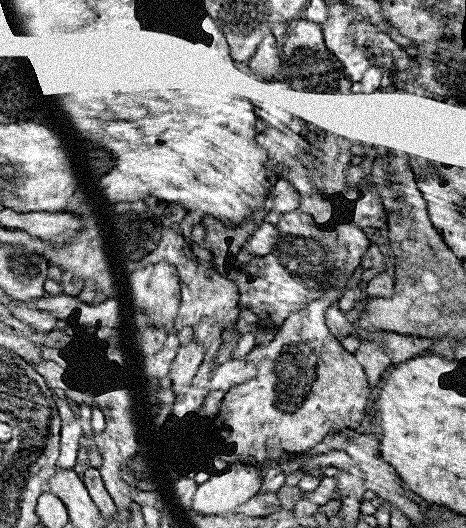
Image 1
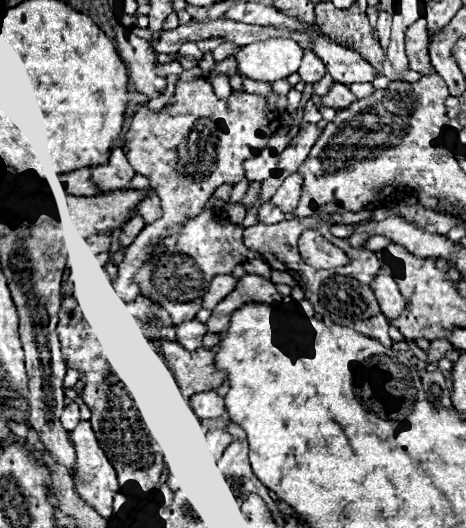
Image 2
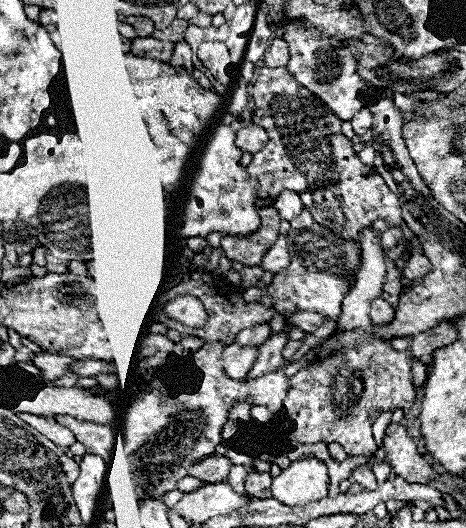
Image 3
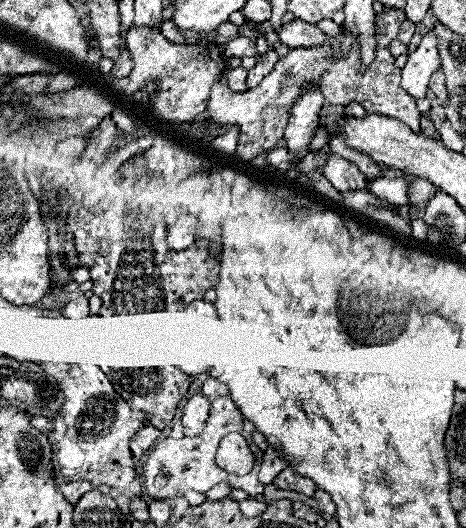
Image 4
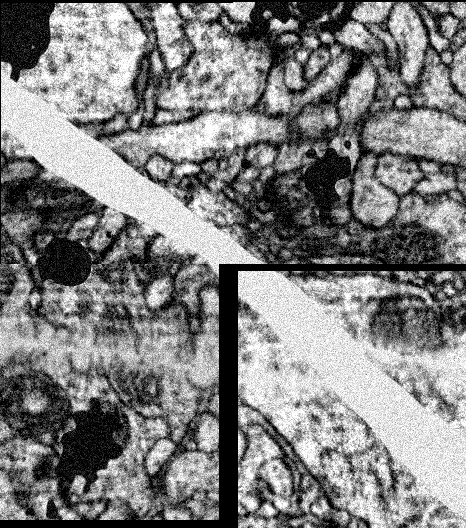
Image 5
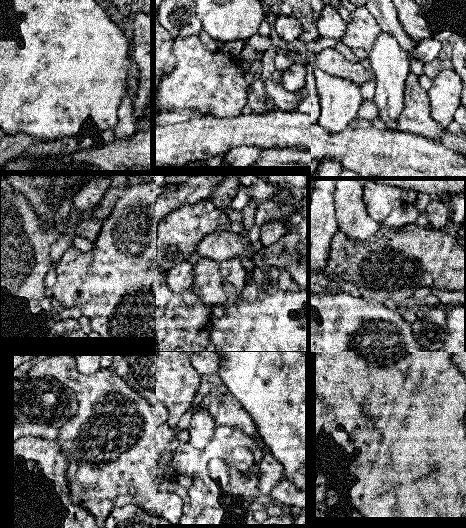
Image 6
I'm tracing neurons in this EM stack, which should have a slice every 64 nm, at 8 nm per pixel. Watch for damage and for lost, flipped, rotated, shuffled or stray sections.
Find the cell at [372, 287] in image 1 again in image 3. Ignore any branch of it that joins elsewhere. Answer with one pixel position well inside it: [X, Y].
[418, 264]

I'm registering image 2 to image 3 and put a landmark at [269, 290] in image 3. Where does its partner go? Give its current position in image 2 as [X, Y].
[243, 257]

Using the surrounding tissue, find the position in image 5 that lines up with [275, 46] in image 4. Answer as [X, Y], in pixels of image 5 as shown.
[326, 41]

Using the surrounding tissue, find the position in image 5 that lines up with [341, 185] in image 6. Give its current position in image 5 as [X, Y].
[359, 165]

